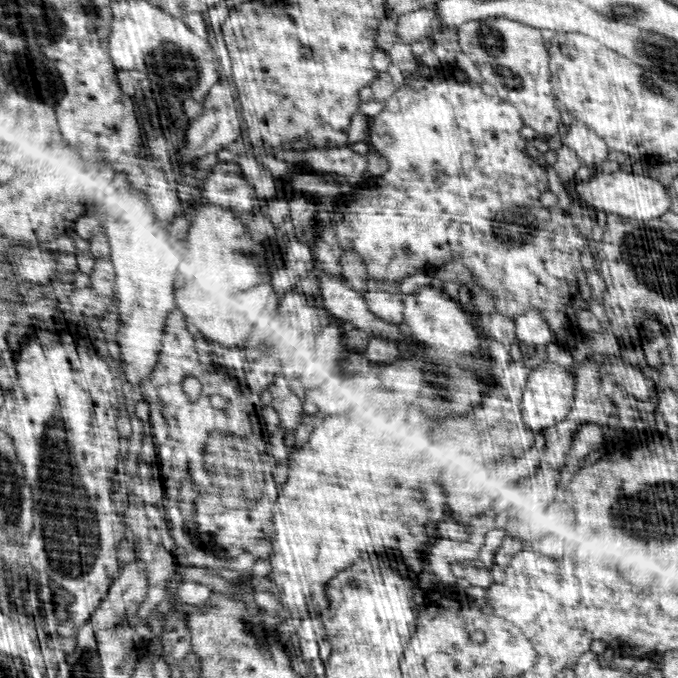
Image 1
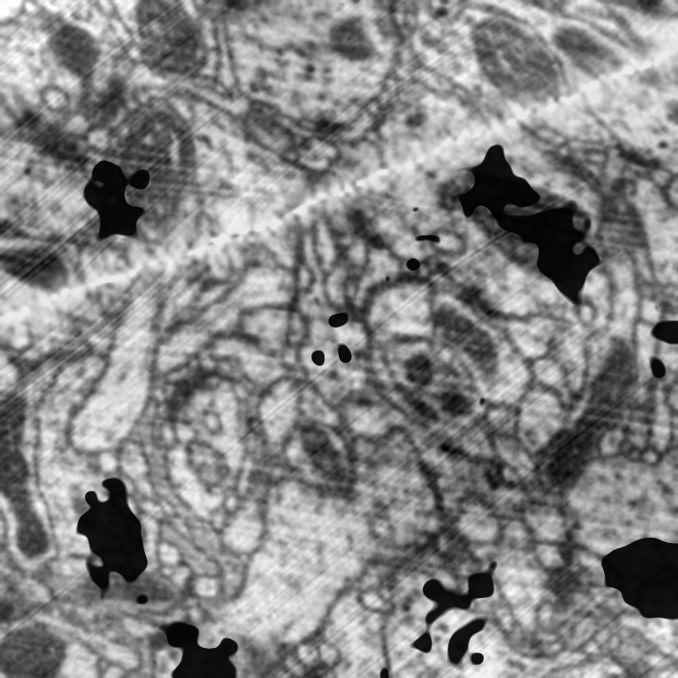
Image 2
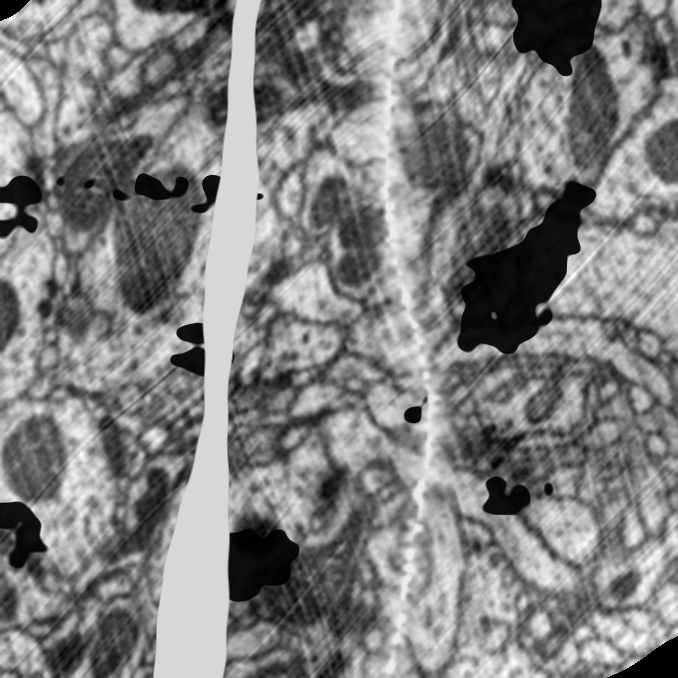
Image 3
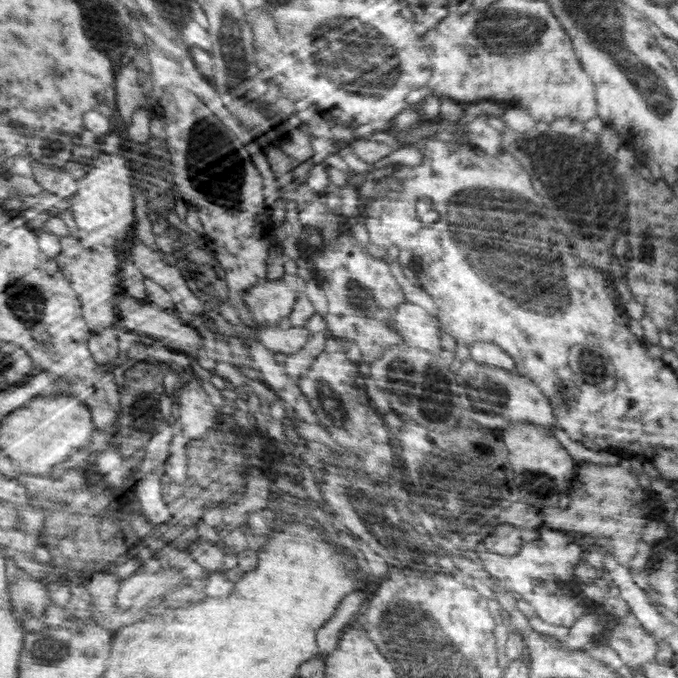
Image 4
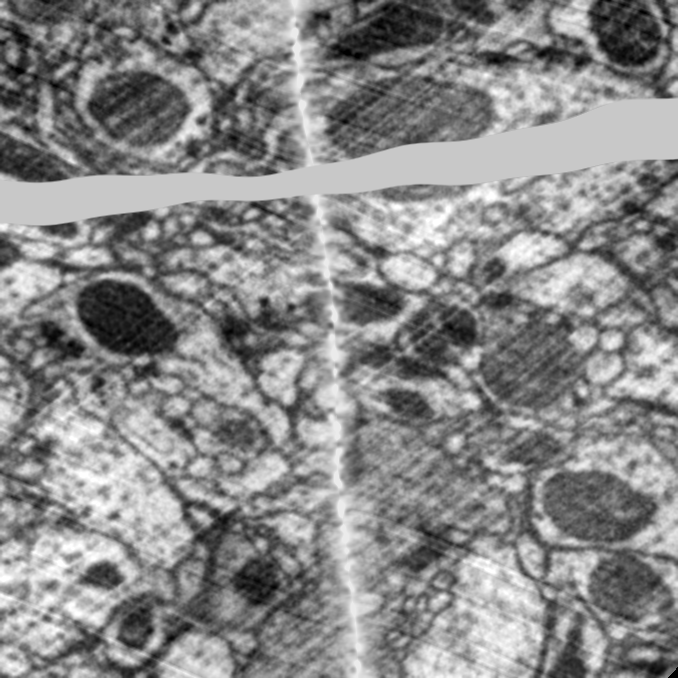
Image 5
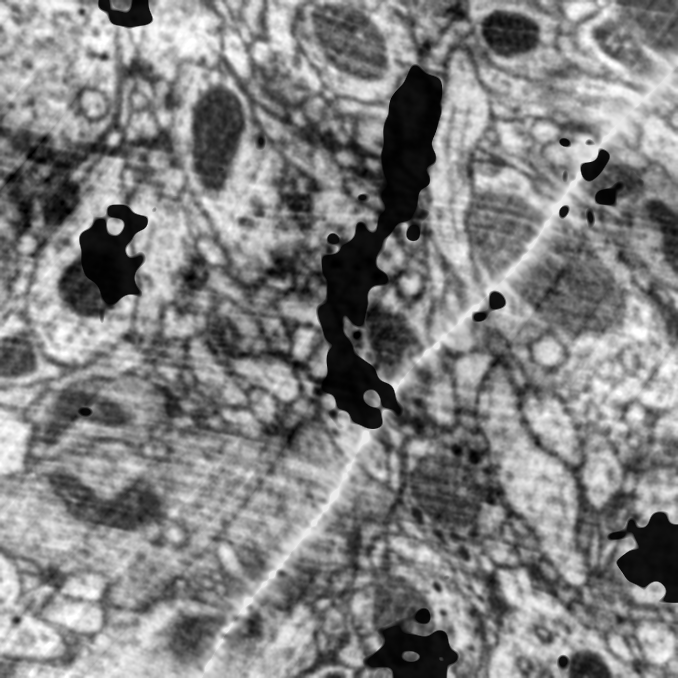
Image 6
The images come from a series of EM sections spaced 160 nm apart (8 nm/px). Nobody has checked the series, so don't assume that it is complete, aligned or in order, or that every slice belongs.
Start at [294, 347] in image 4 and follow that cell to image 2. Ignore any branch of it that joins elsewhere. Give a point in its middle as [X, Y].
[274, 324]

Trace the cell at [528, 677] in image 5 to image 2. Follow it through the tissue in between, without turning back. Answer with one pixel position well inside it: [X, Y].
[316, 544]

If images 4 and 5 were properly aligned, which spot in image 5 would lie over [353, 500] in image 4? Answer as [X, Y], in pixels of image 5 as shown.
[464, 451]

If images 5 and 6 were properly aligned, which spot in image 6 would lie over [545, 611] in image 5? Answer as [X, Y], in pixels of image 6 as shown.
[303, 673]

